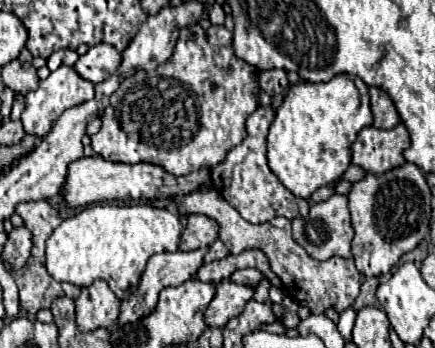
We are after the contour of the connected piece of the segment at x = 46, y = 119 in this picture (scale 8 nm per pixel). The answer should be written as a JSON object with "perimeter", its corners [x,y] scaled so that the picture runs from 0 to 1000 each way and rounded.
{"perimeter":[[[138,190],[106,230],[92,230],[92,247],[83,253],[83,264],[60,270],[60,310],[55,310],[46,345],[64,385],[83,385],[97,397],[120,374],[120,351],[129,351],[147,316],[170,310],[211,282],[216,282],[216,241],[207,230],[189,224],[166,190]]]}

